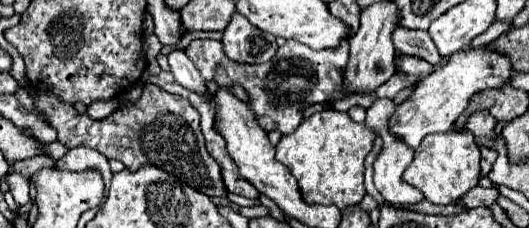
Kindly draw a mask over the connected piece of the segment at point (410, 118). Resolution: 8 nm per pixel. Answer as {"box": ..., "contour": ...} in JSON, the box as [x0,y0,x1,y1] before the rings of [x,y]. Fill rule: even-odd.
{"box":[389,46,513,150],"contour":[[[487,46],[459,50],[457,54],[451,56],[447,66],[423,78],[417,84],[415,92],[403,104],[395,108],[393,116],[389,118],[389,128],[401,142],[405,142],[409,148],[415,150],[427,134],[451,130],[455,120],[467,108],[467,102],[473,94],[507,84],[511,74],[513,74],[513,68],[509,58],[501,56],[495,50],[489,50]]]}

